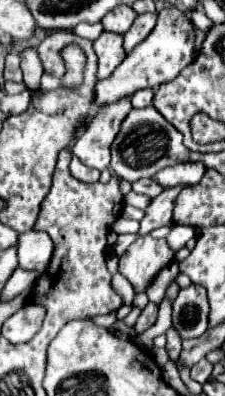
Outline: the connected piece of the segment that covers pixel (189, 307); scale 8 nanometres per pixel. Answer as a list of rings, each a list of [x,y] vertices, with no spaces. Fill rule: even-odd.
[[[190,285],[178,293],[178,297],[174,299],[174,305],[172,305],[172,327],[176,327],[176,331],[180,331],[182,339],[200,337],[208,329],[208,299],[206,299],[206,291],[202,285]]]

